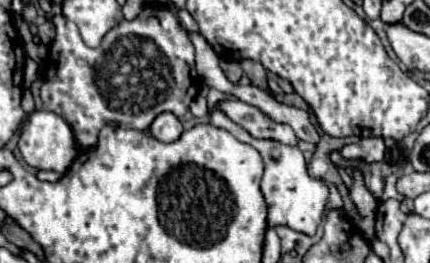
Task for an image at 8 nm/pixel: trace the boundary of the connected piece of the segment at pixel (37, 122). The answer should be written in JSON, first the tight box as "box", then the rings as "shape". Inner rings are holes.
{"box":[19,110,77,174],"shape":[[[35,110],[29,116],[25,128],[21,130],[19,150],[21,150],[23,160],[29,166],[33,166],[37,170],[53,170],[59,174],[63,174],[69,168],[69,164],[73,162],[73,158],[77,154],[75,136],[73,136],[71,126],[61,116],[57,116],[55,112],[49,112],[49,110]]]}

